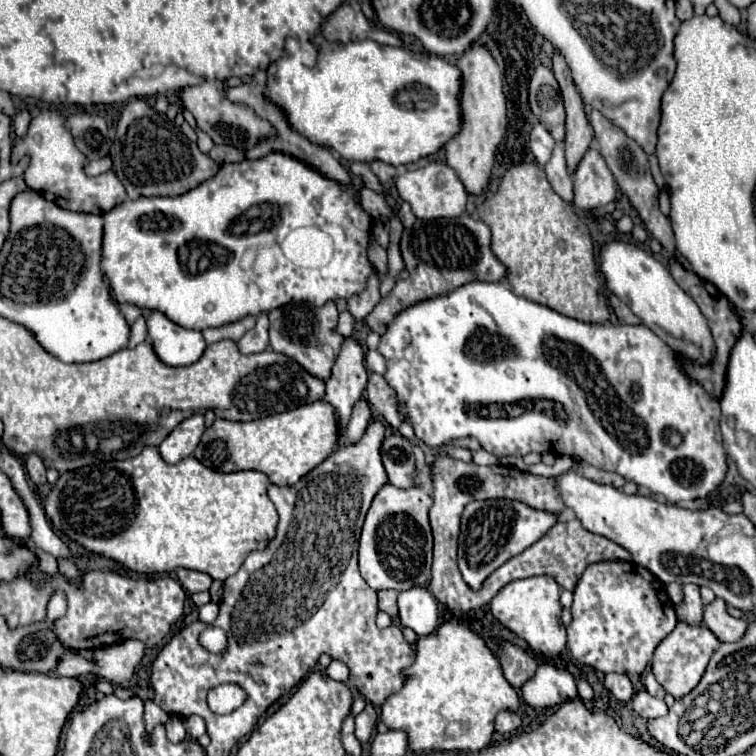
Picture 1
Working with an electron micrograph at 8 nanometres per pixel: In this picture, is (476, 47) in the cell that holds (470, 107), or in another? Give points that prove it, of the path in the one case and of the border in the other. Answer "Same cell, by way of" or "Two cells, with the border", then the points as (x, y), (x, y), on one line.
Same cell, by way of (469, 89)

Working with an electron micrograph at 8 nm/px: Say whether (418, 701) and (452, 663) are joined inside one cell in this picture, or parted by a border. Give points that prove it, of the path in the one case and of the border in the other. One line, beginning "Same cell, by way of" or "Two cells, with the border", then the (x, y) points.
Same cell, by way of (430, 703), (455, 683)

